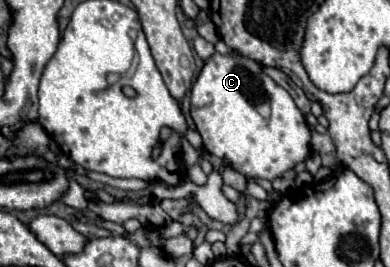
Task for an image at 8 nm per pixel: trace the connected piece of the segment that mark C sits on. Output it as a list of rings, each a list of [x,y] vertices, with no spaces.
[[[216,52],[204,62],[200,78],[196,78],[190,90],[190,114],[194,118],[196,130],[204,140],[204,148],[210,154],[226,160],[228,166],[248,178],[274,180],[294,166],[302,164],[310,154],[310,128],[304,114],[294,104],[292,96],[268,74],[264,74],[262,64],[238,52],[230,52],[226,56]]]

